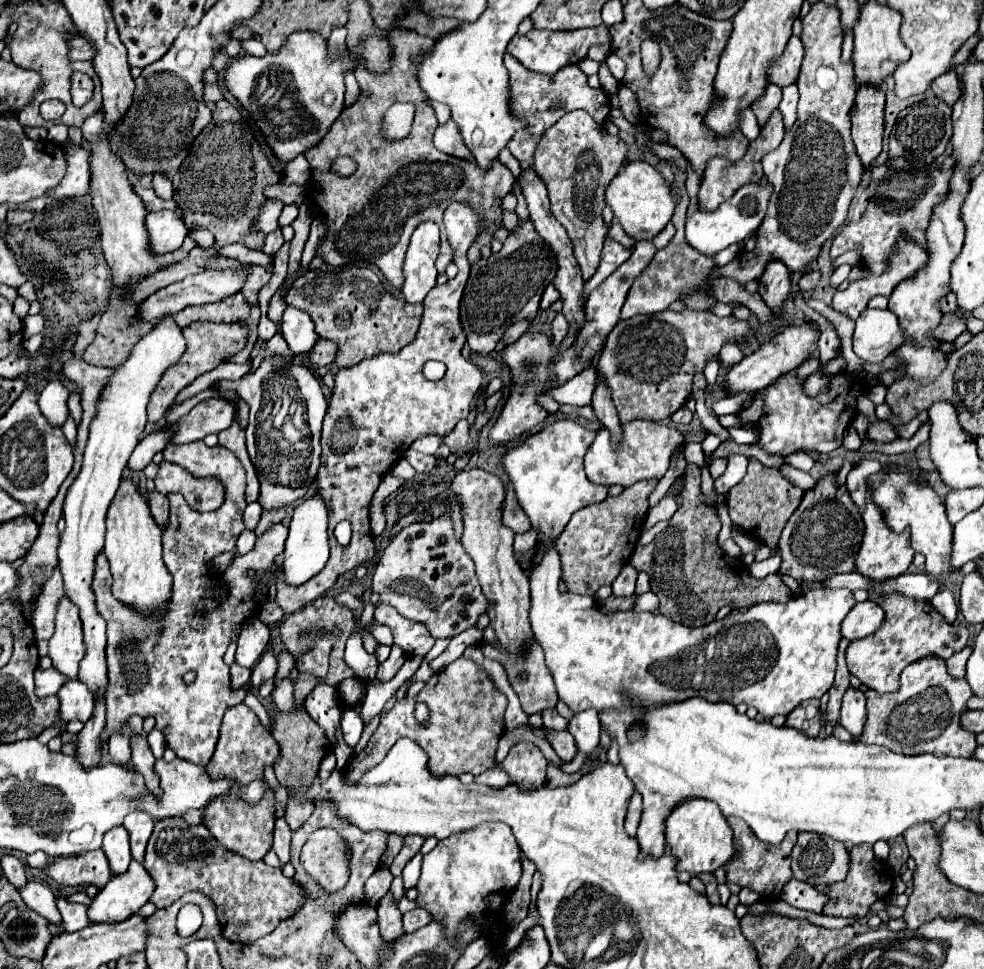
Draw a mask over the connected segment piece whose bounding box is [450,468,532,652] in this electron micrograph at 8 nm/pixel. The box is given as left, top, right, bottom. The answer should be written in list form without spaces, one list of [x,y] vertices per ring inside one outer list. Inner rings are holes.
[[[470,468],[470,470],[458,472],[450,488],[452,492],[458,494],[462,502],[462,516],[464,516],[462,546],[466,546],[466,552],[474,560],[476,576],[480,580],[484,596],[488,598],[490,624],[484,630],[484,640],[490,644],[496,644],[502,650],[518,652],[524,648],[526,640],[532,638],[530,620],[528,620],[530,586],[528,586],[526,572],[522,572],[512,552],[514,532],[502,526],[502,520],[500,520],[502,516],[500,506],[504,502],[504,484],[500,482],[498,476],[486,470]]]

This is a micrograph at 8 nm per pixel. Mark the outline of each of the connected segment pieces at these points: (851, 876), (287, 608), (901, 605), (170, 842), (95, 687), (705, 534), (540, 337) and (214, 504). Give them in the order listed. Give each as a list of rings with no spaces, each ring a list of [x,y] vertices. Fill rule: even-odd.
[[[858,844],[850,850],[850,870],[846,880],[842,882],[834,882],[828,886],[828,902],[824,904],[824,914],[826,916],[858,916],[864,918],[870,912],[870,906],[880,900],[886,898],[888,892],[892,892],[894,888],[894,880],[892,880],[892,872],[888,872],[888,868],[884,864],[878,864],[874,860],[874,852],[870,844]]]
[[[454,202],[444,212],[444,226],[448,242],[454,248],[454,264],[458,266],[458,274],[454,280],[434,286],[424,298],[424,316],[414,342],[404,346],[398,354],[378,354],[350,368],[340,368],[334,376],[336,388],[330,396],[324,418],[322,466],[318,470],[318,492],[330,510],[330,560],[314,580],[308,580],[298,588],[286,584],[283,569],[279,567],[276,602],[284,614],[302,610],[318,596],[324,596],[324,592],[336,584],[340,574],[374,560],[376,544],[374,534],[370,534],[368,512],[372,494],[376,492],[382,474],[404,456],[408,446],[418,436],[450,434],[456,422],[468,416],[470,404],[480,390],[480,368],[462,356],[466,334],[460,324],[460,300],[470,272],[466,252],[480,234],[482,218],[470,204]],[[426,360],[440,360],[446,364],[446,374],[442,380],[430,382],[424,378],[422,364]],[[342,520],[350,520],[352,524],[352,542],[346,548],[338,546],[332,534],[334,526]]]
[[[870,592],[870,600],[878,602],[884,608],[886,622],[872,636],[850,642],[846,650],[846,662],[848,662],[850,674],[858,676],[862,684],[866,684],[868,688],[876,692],[898,690],[900,672],[908,664],[928,654],[946,660],[952,654],[960,652],[968,642],[968,630],[964,626],[954,628],[952,624],[948,624],[928,602],[900,596],[900,594],[888,594],[884,600],[880,600],[880,594],[876,592]]]
[[[178,816],[156,822],[142,864],[156,882],[156,890],[150,900],[158,908],[166,908],[182,894],[198,888],[214,900],[222,934],[234,942],[248,944],[258,940],[302,906],[302,890],[288,880],[282,870],[264,864],[264,860],[250,862],[242,856],[230,854],[214,842],[212,834],[204,826],[186,824]]]
[[[166,318],[162,324],[158,324],[148,336],[144,336],[134,350],[130,352],[128,360],[120,364],[110,378],[110,384],[106,384],[102,392],[102,402],[98,404],[98,414],[90,424],[90,438],[84,452],[84,464],[70,486],[66,500],[64,500],[64,520],[66,530],[62,532],[60,546],[58,546],[58,566],[64,578],[64,590],[66,596],[80,608],[80,618],[84,626],[84,646],[86,656],[82,658],[82,664],[78,668],[78,680],[84,682],[92,696],[96,700],[106,698],[106,622],[102,616],[98,616],[94,606],[94,594],[92,594],[92,572],[94,572],[94,558],[102,550],[104,544],[104,518],[106,510],[118,490],[122,470],[136,448],[136,444],[142,438],[142,432],[146,428],[146,404],[156,388],[162,372],[172,366],[184,352],[184,338],[182,330],[176,326],[174,320]]]
[[[688,464],[686,470],[688,472],[686,472],[684,490],[680,492],[682,504],[678,506],[674,516],[668,520],[668,528],[662,530],[648,546],[636,546],[636,550],[630,558],[630,564],[634,564],[636,570],[644,570],[650,576],[650,590],[660,600],[660,606],[658,606],[660,614],[678,622],[678,624],[704,626],[704,624],[710,624],[714,620],[716,612],[728,604],[734,604],[740,610],[740,608],[754,606],[758,602],[786,602],[786,600],[790,600],[792,592],[782,582],[780,576],[768,574],[764,580],[756,580],[744,570],[744,564],[740,562],[740,558],[732,560],[720,550],[716,536],[718,536],[722,524],[716,516],[716,510],[708,508],[700,502],[700,468],[696,464]]]
[[[526,332],[522,334],[514,344],[506,346],[502,352],[502,360],[510,366],[512,370],[512,394],[506,400],[502,414],[498,418],[498,422],[494,424],[494,428],[490,430],[490,442],[492,444],[502,444],[502,442],[510,442],[514,438],[518,438],[520,434],[528,432],[532,426],[536,426],[538,422],[542,422],[548,412],[544,408],[540,408],[536,404],[536,394],[546,392],[548,388],[552,388],[552,384],[546,380],[548,378],[548,362],[550,358],[558,352],[558,346],[552,344],[552,338],[546,332]]]
[[[162,462],[155,489],[163,494],[179,492],[194,510],[216,510],[224,500],[224,486],[216,478],[194,478],[184,468]]]

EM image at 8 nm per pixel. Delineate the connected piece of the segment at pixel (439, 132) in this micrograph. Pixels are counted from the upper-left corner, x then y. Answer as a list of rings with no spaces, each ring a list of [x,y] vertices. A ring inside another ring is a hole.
[[[452,118],[438,126],[436,128],[436,134],[434,134],[434,146],[450,156],[460,156],[460,158],[466,158],[466,160],[472,160],[472,152],[466,150],[466,144],[462,140],[462,134],[458,132],[458,126],[454,126]]]

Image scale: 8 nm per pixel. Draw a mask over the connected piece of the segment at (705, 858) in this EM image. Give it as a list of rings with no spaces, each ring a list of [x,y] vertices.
[[[688,798],[672,808],[666,818],[666,852],[676,858],[676,872],[688,870],[690,874],[714,872],[722,868],[734,854],[732,830],[714,802],[704,798]]]

